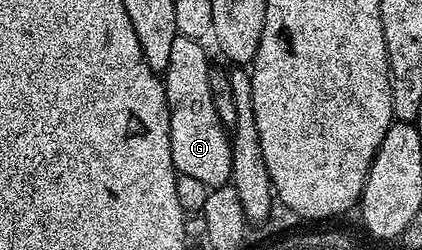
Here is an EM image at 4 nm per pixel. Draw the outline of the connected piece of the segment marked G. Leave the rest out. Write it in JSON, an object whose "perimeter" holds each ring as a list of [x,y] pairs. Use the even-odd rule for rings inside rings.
{"perimeter":[[[177,34],[174,46],[170,49],[170,61],[167,71],[163,72],[162,82],[164,92],[168,98],[168,112],[170,113],[170,149],[172,160],[177,172],[196,183],[201,183],[204,189],[213,189],[227,184],[232,177],[232,144],[230,135],[218,119],[217,110],[210,95],[210,55],[203,42]]]}

